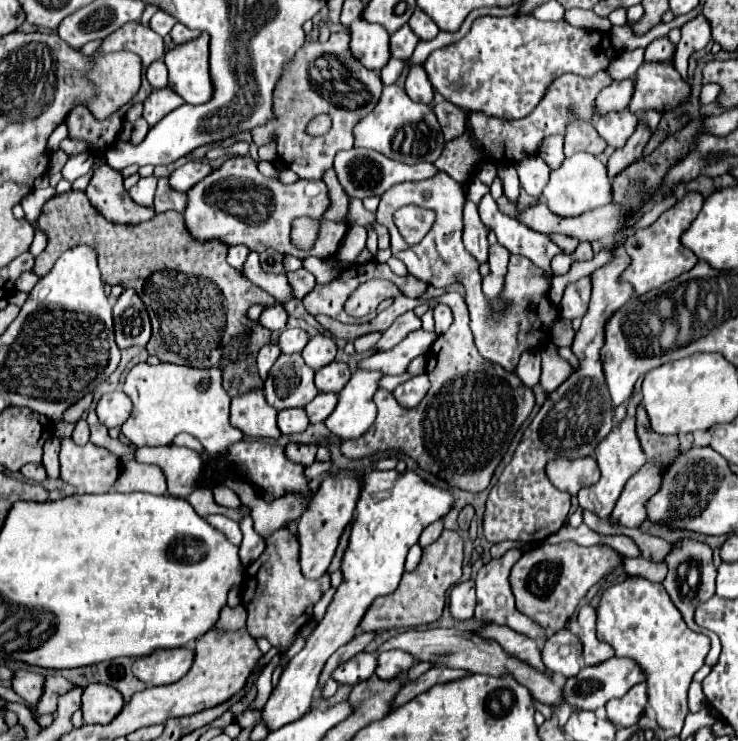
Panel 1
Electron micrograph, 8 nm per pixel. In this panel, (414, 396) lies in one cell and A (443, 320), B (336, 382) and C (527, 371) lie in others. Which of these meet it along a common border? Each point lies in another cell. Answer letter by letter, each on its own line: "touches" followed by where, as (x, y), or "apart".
A: apart
B: apart
C: apart

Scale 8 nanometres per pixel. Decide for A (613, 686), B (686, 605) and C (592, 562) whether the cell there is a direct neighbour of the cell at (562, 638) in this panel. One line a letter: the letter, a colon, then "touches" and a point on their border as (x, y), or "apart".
A: touches (573, 675)
B: apart
C: touches (555, 631)

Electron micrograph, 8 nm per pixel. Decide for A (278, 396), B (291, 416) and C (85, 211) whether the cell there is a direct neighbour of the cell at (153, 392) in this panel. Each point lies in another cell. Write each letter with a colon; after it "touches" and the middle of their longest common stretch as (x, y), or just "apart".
A: apart
B: apart
C: touches (203, 368)

